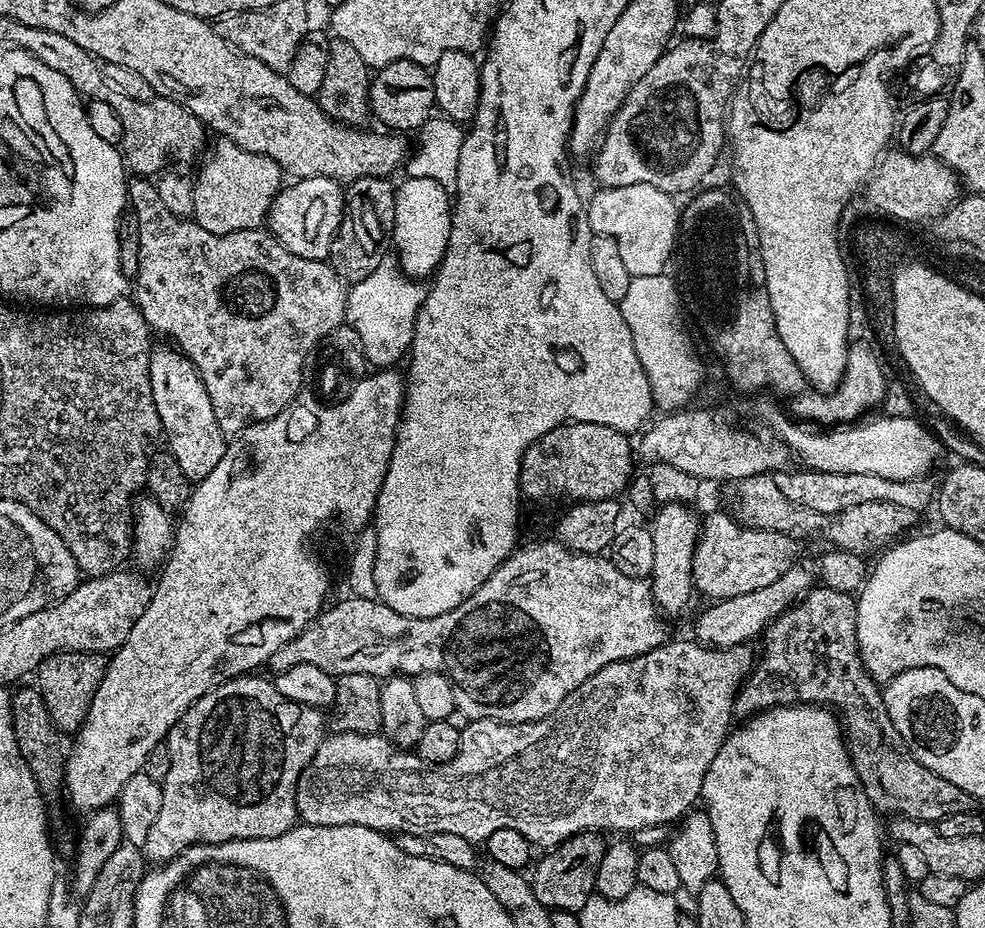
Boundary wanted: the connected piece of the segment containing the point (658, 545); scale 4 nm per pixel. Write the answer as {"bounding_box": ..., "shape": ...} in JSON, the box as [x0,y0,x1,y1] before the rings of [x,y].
{"bounding_box":[650,504,701,613],"shape":[[[664,504],[655,513],[656,521],[650,524],[654,542],[654,566],[650,583],[652,598],[661,613],[678,612],[688,602],[688,595],[693,595],[692,559],[696,553],[696,541],[700,538],[701,517],[692,513],[686,504]]]}

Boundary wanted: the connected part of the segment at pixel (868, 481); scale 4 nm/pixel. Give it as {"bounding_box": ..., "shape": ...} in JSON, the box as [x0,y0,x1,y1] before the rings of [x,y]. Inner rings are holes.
{"bounding_box":[779,471,934,515],"shape":[[[799,471],[793,476],[785,475],[779,481],[781,492],[790,503],[808,508],[810,511],[817,511],[818,514],[835,515],[836,512],[852,508],[856,503],[870,502],[871,500],[888,501],[897,504],[898,507],[920,510],[920,508],[926,507],[931,500],[933,503],[934,500],[934,484],[931,484],[931,479],[928,478],[894,482],[893,480],[883,480],[877,476],[842,476],[839,472]]]}

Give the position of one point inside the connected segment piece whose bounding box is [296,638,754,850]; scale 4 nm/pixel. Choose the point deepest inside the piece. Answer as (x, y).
(629, 749)

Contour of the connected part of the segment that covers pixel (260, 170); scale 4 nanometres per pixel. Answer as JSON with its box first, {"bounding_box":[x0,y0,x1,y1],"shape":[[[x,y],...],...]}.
{"bounding_box":[192,138,282,234],"shape":[[[220,138],[217,141],[208,156],[208,161],[201,166],[200,173],[194,176],[192,190],[195,222],[202,226],[202,230],[210,230],[210,234],[230,234],[238,230],[260,228],[267,221],[272,203],[282,189],[282,171],[270,158],[242,150],[232,140]]]}

